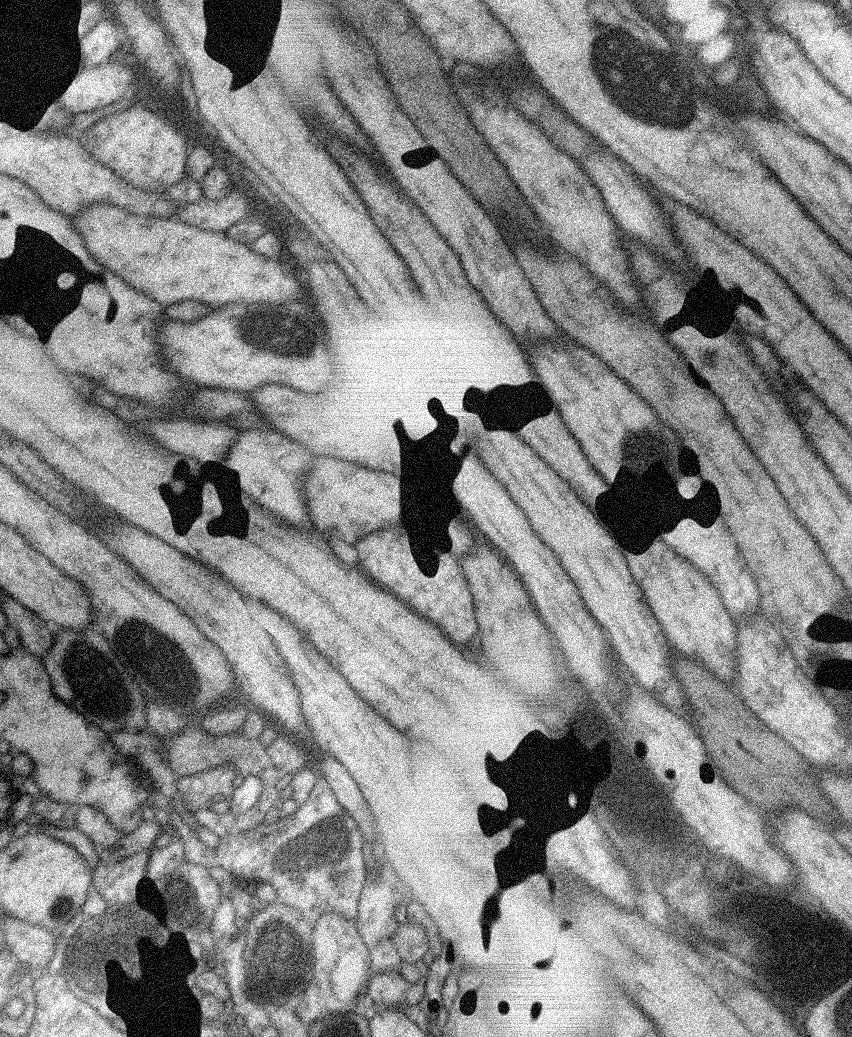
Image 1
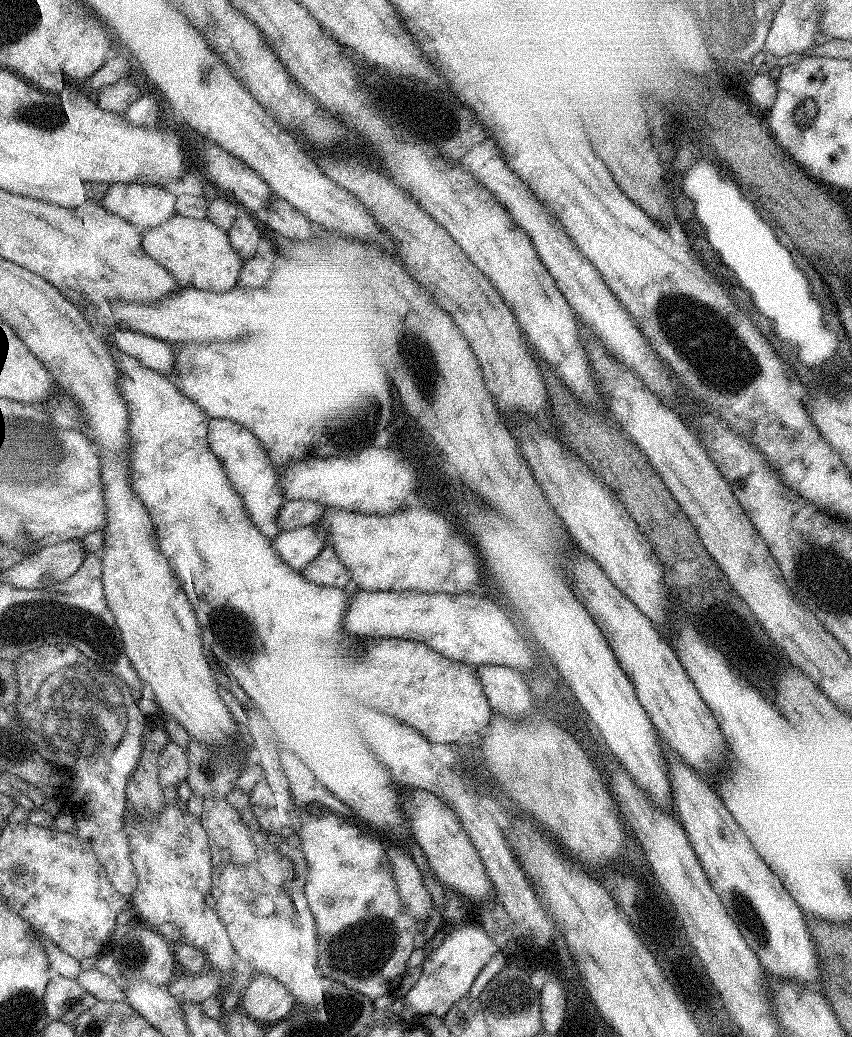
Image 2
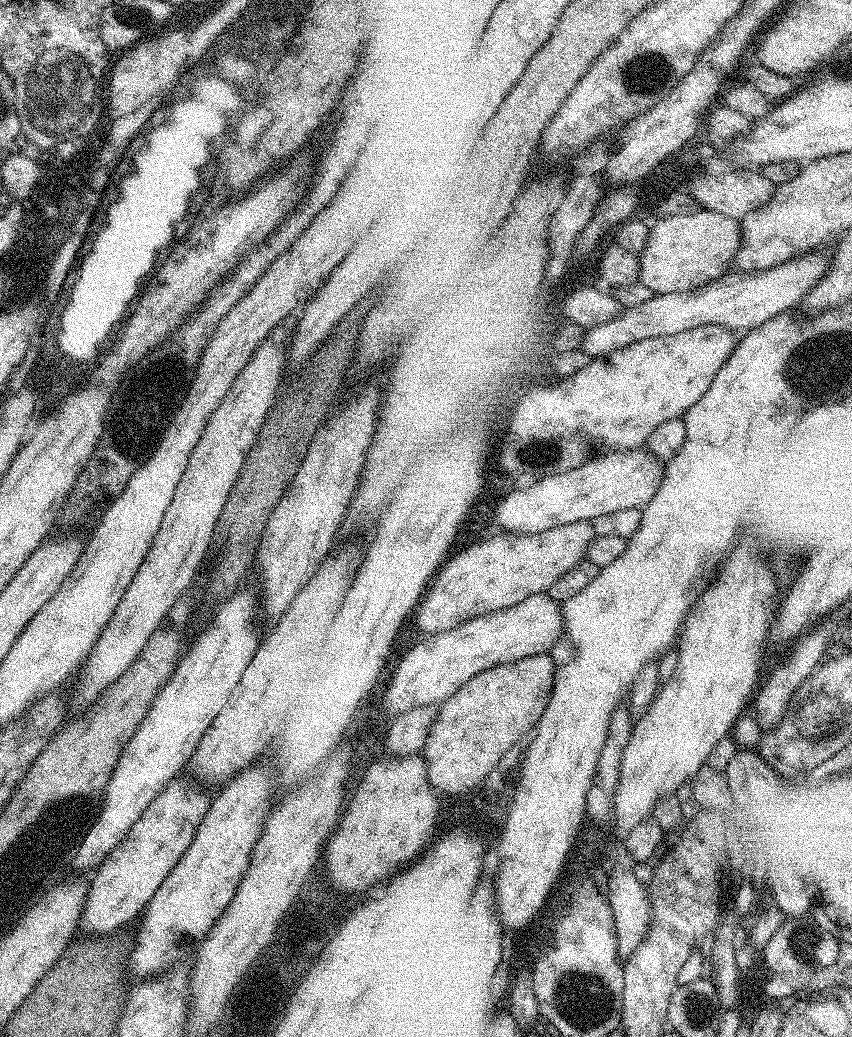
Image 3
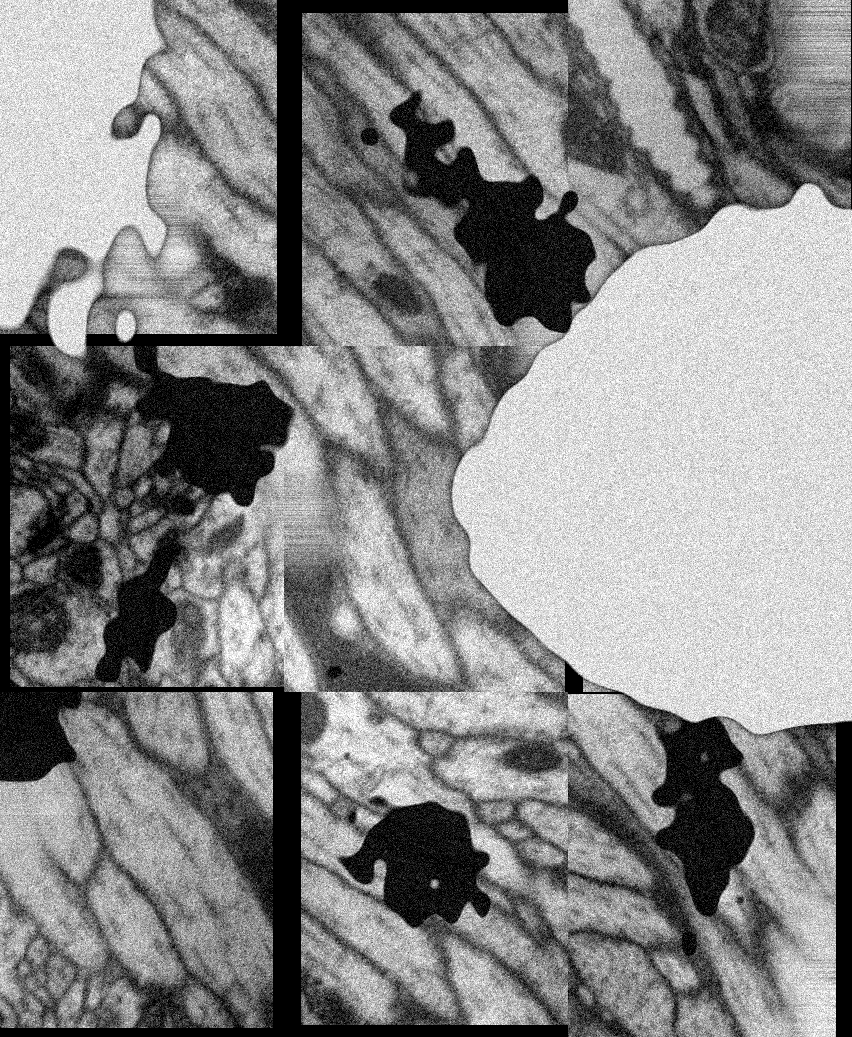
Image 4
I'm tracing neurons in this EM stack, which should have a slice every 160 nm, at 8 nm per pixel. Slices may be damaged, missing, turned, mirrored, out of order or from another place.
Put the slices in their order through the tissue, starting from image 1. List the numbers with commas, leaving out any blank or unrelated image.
1, 4, 3, 2

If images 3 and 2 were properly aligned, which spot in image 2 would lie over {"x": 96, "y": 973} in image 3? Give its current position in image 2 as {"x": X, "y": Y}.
{"x": 814, "y": 924}

